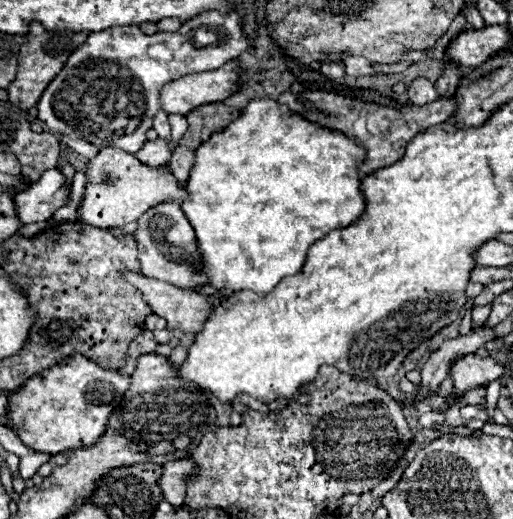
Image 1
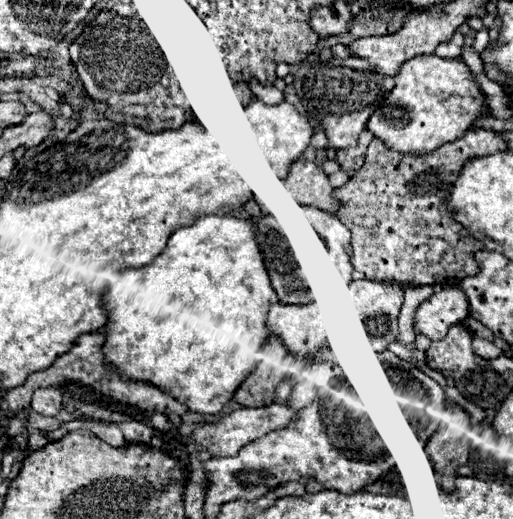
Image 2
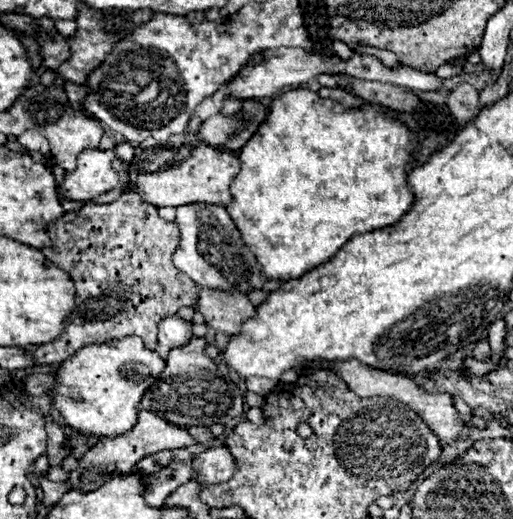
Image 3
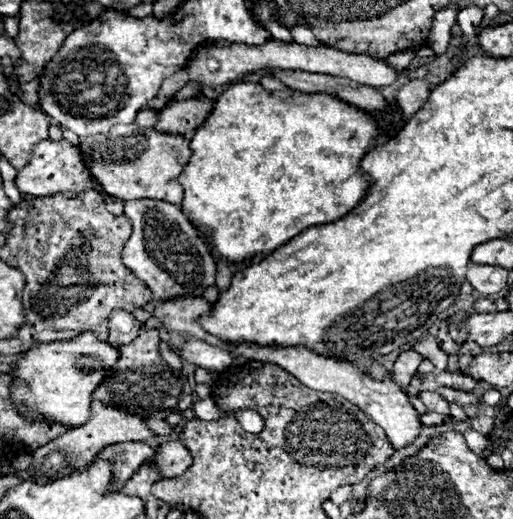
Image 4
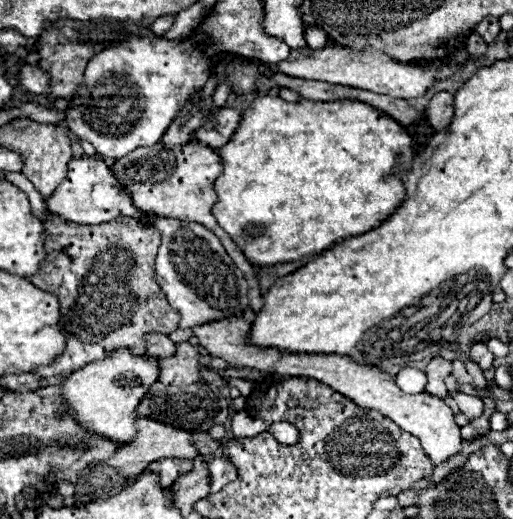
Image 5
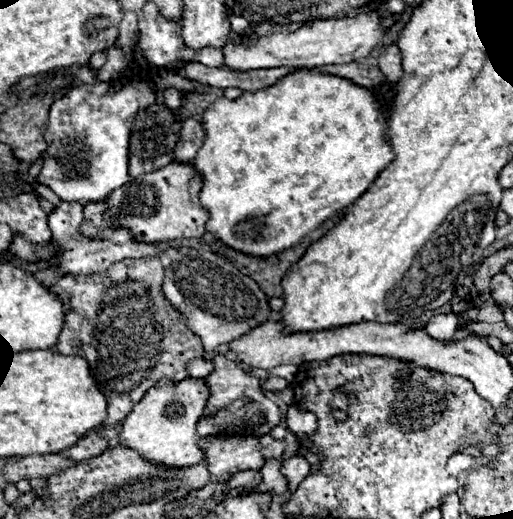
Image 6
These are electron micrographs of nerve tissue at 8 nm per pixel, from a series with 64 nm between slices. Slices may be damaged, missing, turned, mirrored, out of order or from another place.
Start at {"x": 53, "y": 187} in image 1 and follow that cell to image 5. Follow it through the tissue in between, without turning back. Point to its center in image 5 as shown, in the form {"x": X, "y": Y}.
{"x": 91, "y": 195}

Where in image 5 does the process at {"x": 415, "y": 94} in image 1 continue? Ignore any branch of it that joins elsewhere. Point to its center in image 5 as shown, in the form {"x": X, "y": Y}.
{"x": 441, "y": 114}

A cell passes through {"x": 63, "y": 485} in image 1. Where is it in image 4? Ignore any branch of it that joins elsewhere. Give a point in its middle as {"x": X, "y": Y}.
{"x": 69, "y": 454}

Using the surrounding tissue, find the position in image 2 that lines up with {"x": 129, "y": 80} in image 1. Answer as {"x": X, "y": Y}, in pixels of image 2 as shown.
{"x": 339, "y": 438}

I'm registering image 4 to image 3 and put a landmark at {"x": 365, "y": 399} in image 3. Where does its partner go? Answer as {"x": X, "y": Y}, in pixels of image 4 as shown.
{"x": 312, "y": 391}

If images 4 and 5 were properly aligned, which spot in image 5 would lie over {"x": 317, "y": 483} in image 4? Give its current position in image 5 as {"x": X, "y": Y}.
{"x": 355, "y": 494}

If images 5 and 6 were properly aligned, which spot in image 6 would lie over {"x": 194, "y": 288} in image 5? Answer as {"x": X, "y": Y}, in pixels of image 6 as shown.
{"x": 206, "y": 306}

